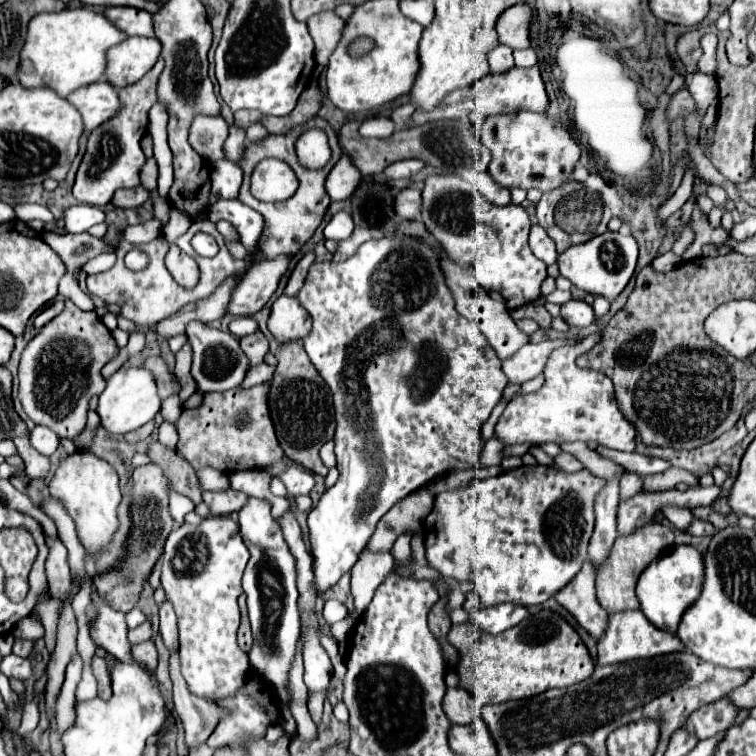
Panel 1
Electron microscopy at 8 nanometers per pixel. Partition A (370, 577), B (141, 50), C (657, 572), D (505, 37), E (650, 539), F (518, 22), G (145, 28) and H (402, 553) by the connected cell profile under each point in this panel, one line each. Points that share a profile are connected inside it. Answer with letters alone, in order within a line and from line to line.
A
B
C
D F
E
G
H

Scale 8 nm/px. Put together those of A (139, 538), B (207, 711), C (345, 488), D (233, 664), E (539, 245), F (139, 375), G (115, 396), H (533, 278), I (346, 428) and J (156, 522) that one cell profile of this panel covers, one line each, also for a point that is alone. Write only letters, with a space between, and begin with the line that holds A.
A J
B
C I
D
E
F G
H

